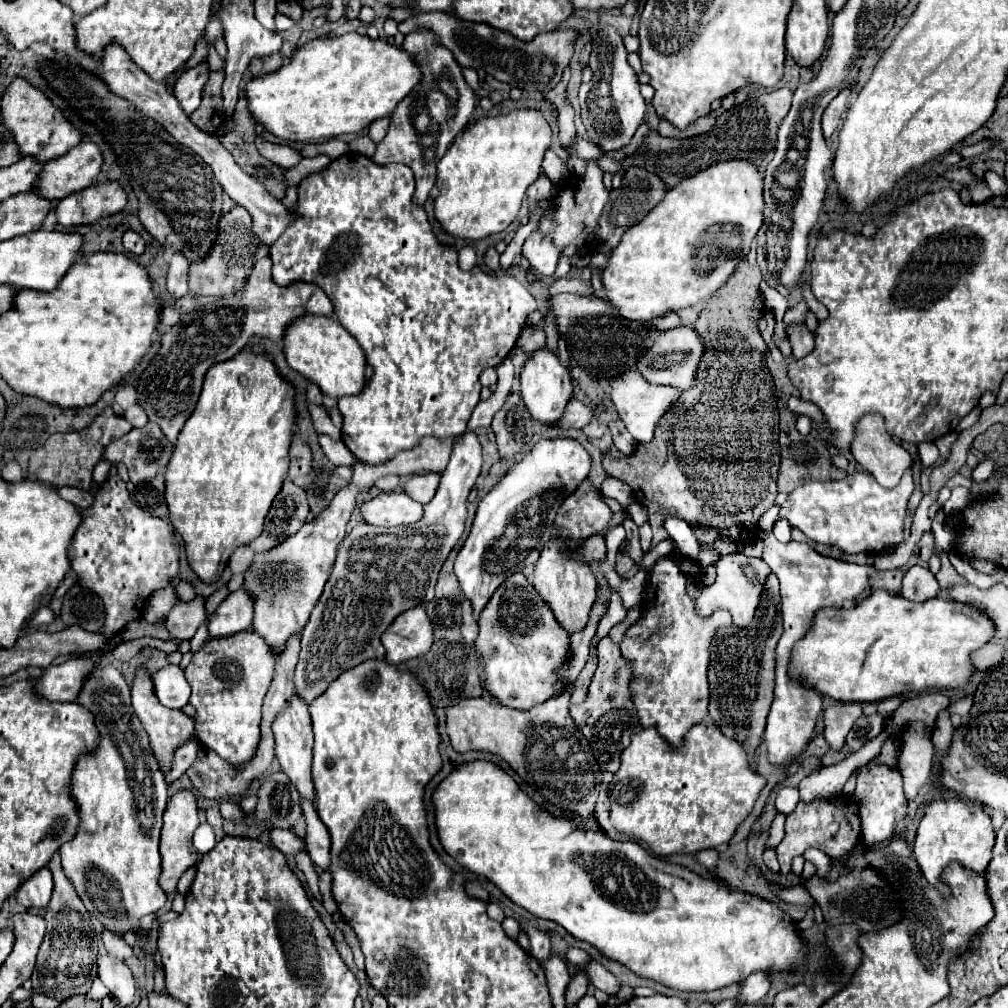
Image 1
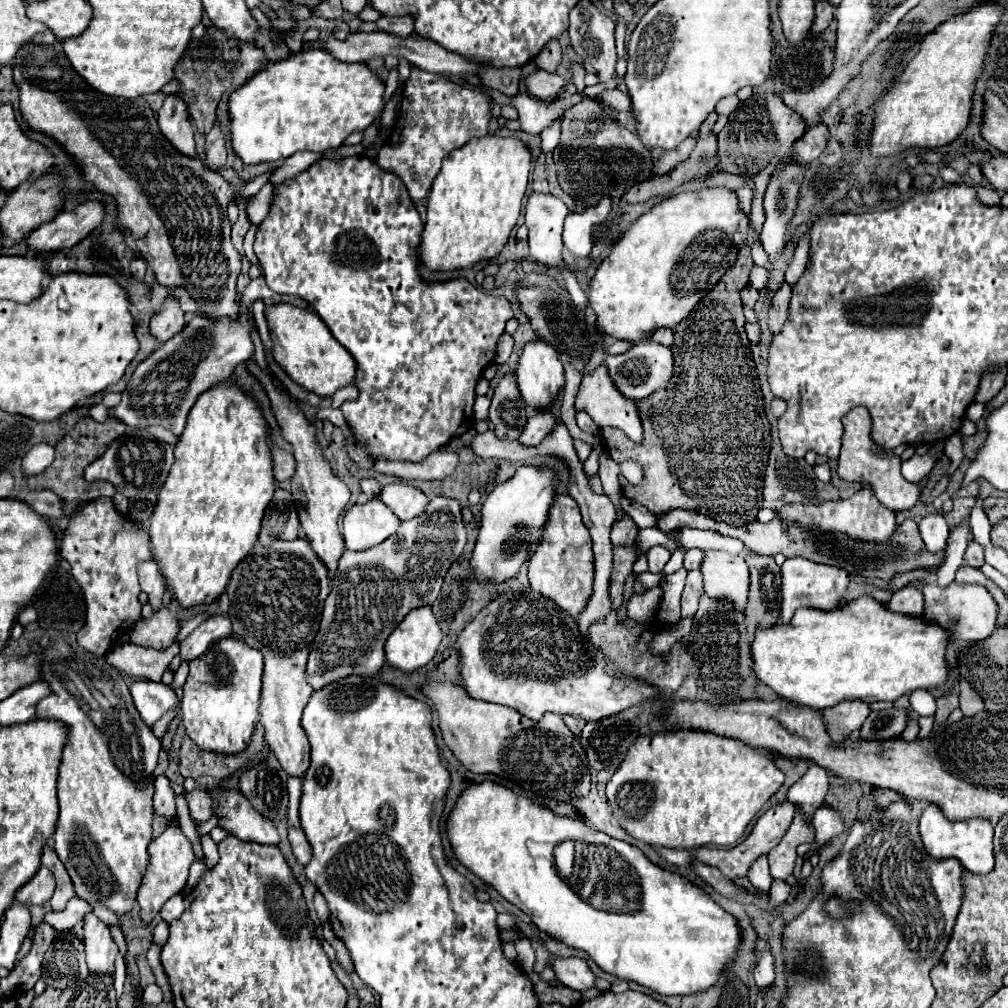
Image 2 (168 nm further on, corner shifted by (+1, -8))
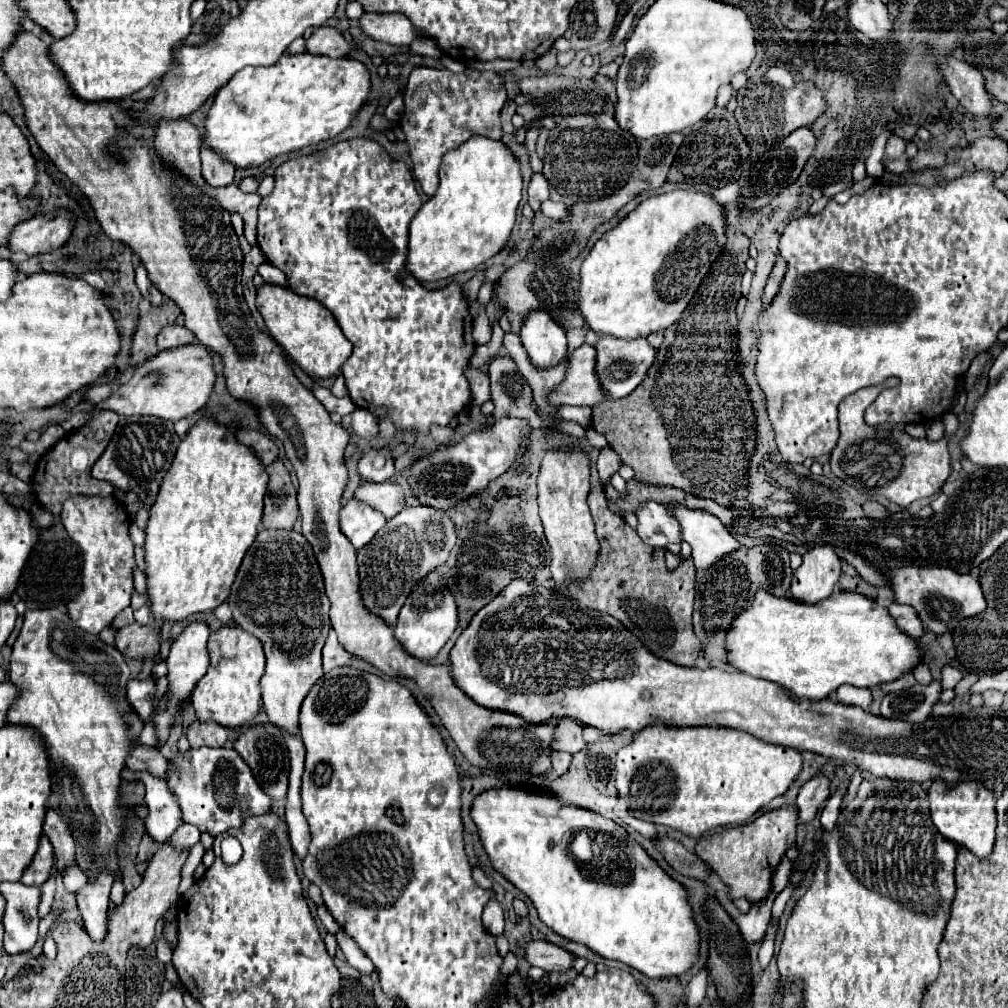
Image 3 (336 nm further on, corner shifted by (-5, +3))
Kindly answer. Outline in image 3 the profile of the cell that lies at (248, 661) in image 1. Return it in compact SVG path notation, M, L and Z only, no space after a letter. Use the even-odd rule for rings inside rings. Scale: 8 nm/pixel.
M222 626L210 634L208 654L208 672L190 696L196 716L200 720L212 718L224 728L238 728L254 720L260 712L260 678L264 674L264 650L260 640L238 626Z

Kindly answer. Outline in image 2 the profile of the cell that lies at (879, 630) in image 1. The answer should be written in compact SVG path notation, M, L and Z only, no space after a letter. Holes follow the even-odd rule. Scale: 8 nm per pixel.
M858 597L856 601L838 607L836 611L798 609L790 625L778 623L776 627L758 631L752 643L752 657L758 679L774 689L782 699L812 709L826 709L840 701L858 699L870 705L876 701L896 701L914 689L930 691L942 687L950 673L946 659L950 641L952 635L948 635L944 627L936 627L936 623L924 623L924 617L896 615L874 597Z

